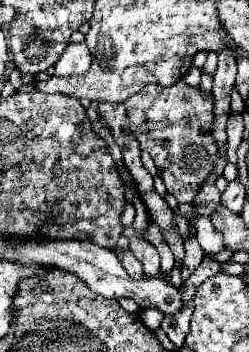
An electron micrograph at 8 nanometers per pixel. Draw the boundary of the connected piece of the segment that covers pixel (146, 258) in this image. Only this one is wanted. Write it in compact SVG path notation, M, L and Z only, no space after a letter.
M135 236L129 240L129 248L135 254L135 258L143 264L145 276L159 274L159 254L157 254L155 246L151 246L143 236Z

